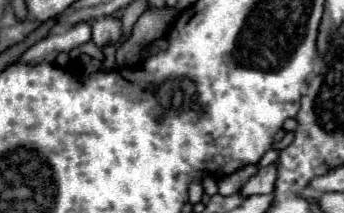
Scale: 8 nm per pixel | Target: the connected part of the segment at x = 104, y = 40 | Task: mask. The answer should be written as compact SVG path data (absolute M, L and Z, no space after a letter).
M116 16L94 18L94 20L90 20L90 26L92 26L92 40L100 48L104 44L110 44L112 36L114 36L114 42L118 42L122 38L122 22Z

